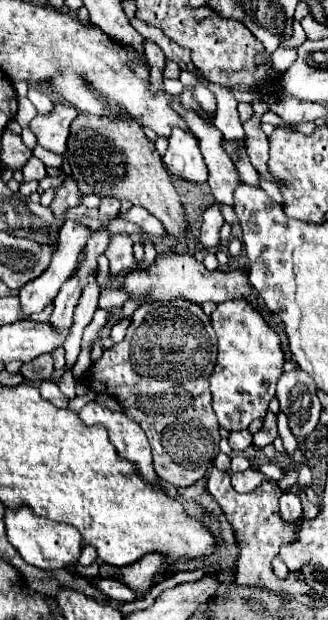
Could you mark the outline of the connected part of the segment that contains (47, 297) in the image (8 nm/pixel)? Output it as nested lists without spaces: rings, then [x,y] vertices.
[[[67,221],[67,223],[63,225],[63,229],[61,229],[61,233],[59,233],[59,245],[57,245],[57,251],[53,253],[53,259],[51,259],[49,269],[47,269],[41,277],[33,279],[33,283],[27,283],[27,285],[19,291],[19,301],[23,301],[23,305],[21,305],[23,319],[29,319],[29,315],[43,311],[43,309],[45,309],[45,307],[47,307],[47,305],[57,297],[61,285],[69,279],[71,271],[75,269],[77,257],[79,257],[81,249],[85,247],[85,243],[89,241],[91,235],[93,235],[93,231],[89,231],[87,227],[77,225],[75,221]]]

